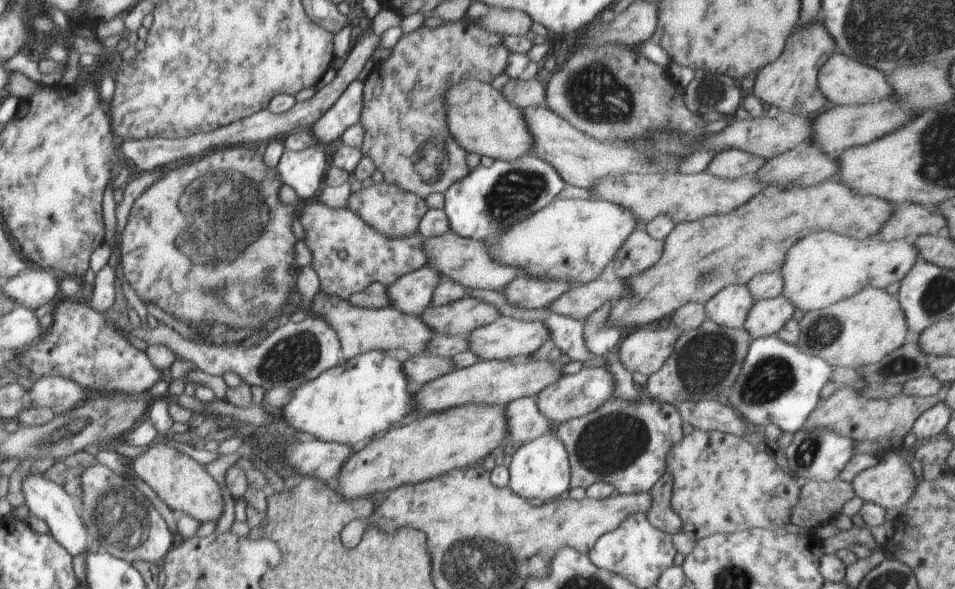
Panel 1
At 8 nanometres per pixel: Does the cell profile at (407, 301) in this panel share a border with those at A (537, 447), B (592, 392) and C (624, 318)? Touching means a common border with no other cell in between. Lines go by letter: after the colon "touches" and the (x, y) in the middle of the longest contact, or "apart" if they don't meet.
A: apart
B: apart
C: apart

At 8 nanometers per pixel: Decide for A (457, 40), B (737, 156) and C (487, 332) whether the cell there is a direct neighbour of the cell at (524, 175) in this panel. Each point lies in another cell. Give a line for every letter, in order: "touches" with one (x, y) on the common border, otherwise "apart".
A: touches (455, 181)
B: apart
C: apart

